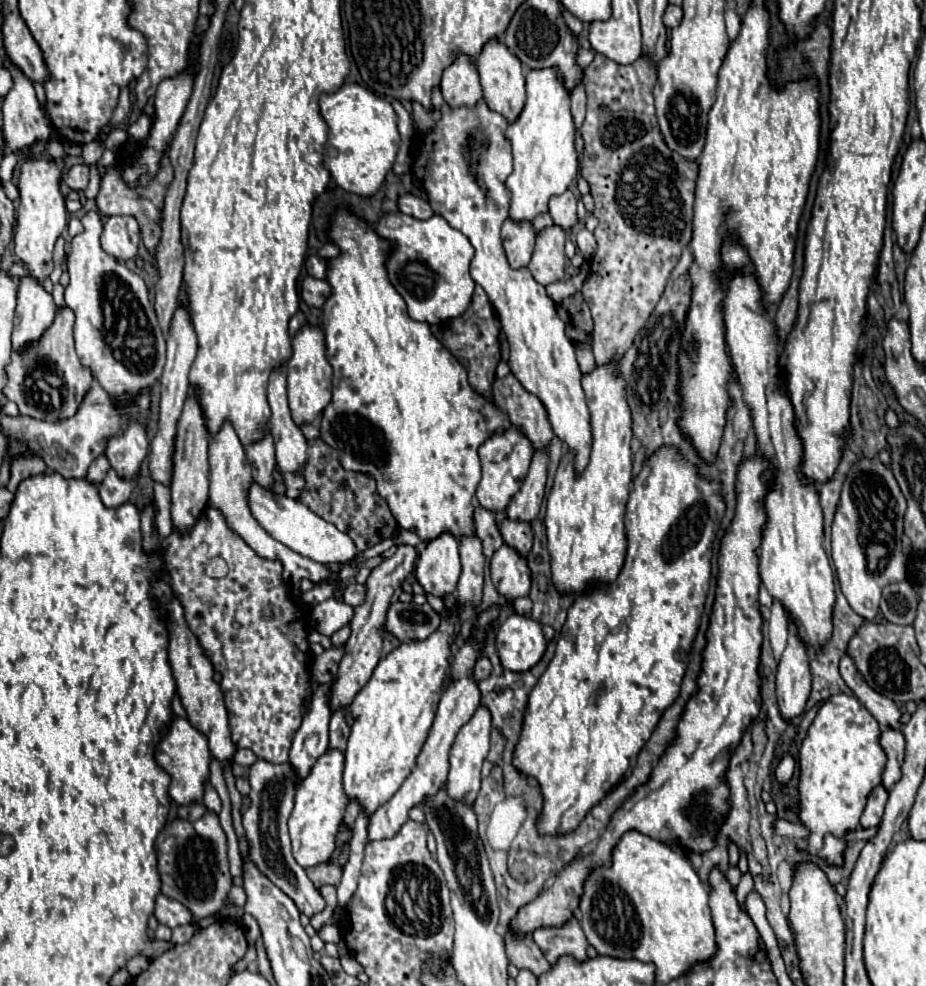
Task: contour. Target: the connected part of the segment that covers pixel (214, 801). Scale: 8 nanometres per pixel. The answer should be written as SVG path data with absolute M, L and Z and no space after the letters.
M210 782L204 784L204 804L206 804L208 810L212 810L216 814L222 808L222 802L220 802L220 798L218 798L218 794L216 794L216 790L214 790L214 786Z

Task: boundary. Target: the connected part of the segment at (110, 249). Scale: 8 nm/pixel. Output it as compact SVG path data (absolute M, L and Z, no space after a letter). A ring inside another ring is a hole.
M110 216L102 230L102 248L116 260L132 260L136 256L136 246L130 242L126 216Z

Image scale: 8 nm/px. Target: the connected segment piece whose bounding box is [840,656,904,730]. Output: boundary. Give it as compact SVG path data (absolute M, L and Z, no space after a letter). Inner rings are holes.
M844 656L840 660L840 674L844 678L844 682L848 684L848 688L854 692L854 696L870 710L870 714L878 720L878 724L882 728L894 728L894 730L902 730L904 724L900 722L902 712L900 708L886 696L874 692L862 678L862 674L858 674L854 662L850 662L850 656Z

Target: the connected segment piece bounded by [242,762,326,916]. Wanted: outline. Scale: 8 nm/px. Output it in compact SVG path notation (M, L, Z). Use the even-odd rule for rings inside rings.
M256 762L250 768L250 806L242 814L246 838L250 844L250 860L256 864L260 874L264 874L270 882L274 882L286 896L294 900L300 912L306 916L314 916L326 908L324 898L308 878L308 874L294 862L292 850L290 850L290 836L288 836L288 818L290 810L294 806L294 794L296 794L296 772L286 762L282 766L274 766L270 762Z

